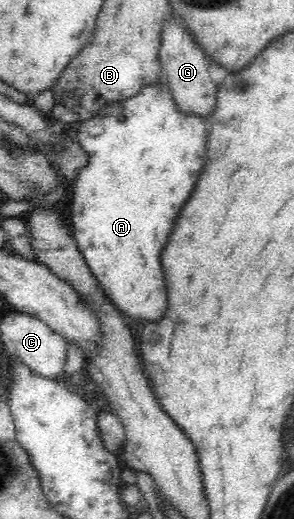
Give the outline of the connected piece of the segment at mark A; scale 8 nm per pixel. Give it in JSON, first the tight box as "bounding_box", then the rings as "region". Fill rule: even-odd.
{"bounding_box":[68,81,208,322],"region":[[[162,81],[146,85],[129,99],[108,104],[96,116],[80,120],[75,140],[89,159],[69,187],[68,218],[88,268],[126,319],[154,322],[160,320],[168,308],[160,252],[166,246],[174,220],[188,200],[192,184],[196,184],[206,162],[208,127],[202,117],[179,112],[170,95],[170,87]]]}

